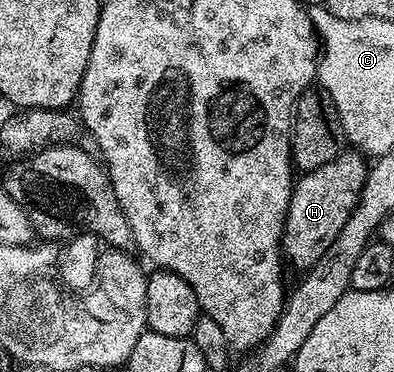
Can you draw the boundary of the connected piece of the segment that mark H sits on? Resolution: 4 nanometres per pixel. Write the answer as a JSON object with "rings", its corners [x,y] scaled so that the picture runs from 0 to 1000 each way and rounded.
{"rings":[[[863,409],[845,433],[802,457],[761,465],[741,497],[728,589],[718,605],[713,683],[759,731],[787,726],[805,699],[815,699],[815,688],[825,688],[825,677],[835,677],[835,656],[855,645],[865,613],[876,613],[886,581],[901,567],[901,551],[911,546],[937,435],[919,411],[888,411]]]}

